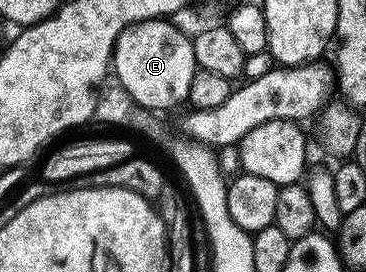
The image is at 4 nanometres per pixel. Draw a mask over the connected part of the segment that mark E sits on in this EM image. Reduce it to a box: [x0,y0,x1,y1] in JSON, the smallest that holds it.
[113,18,197,112]

